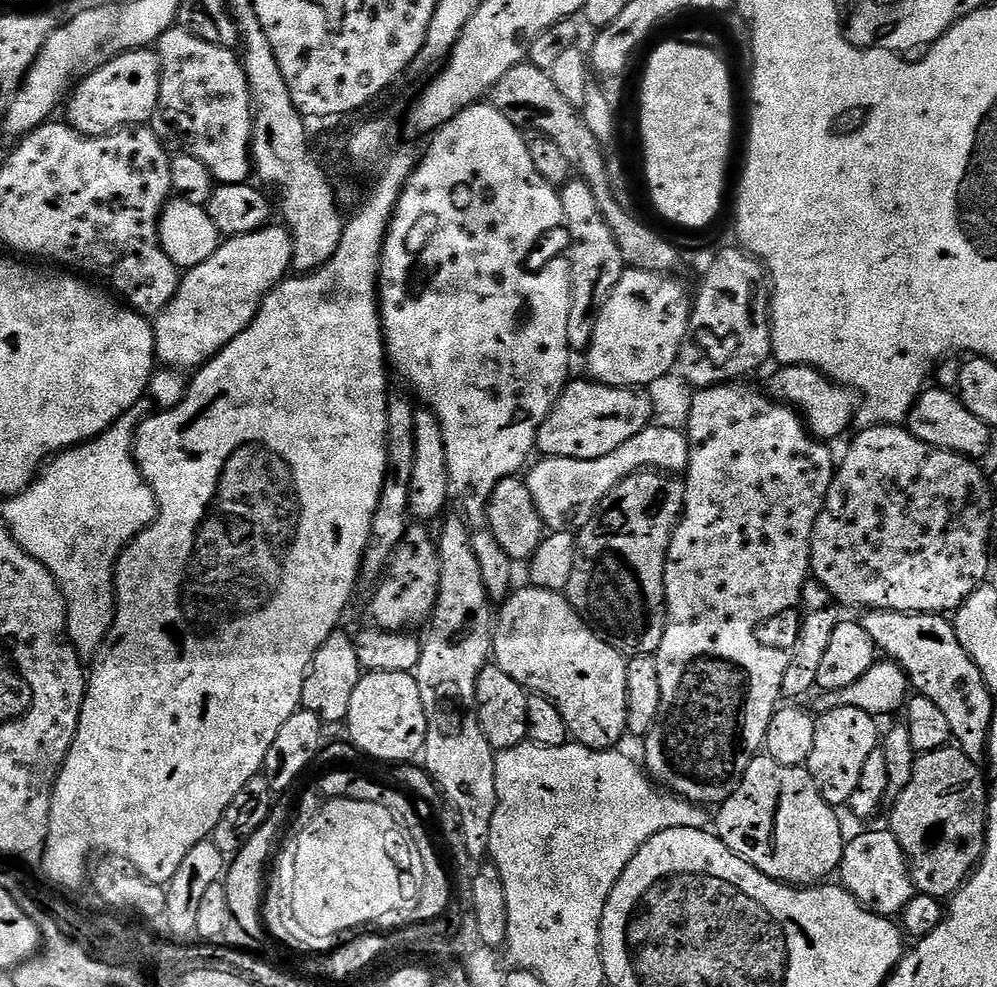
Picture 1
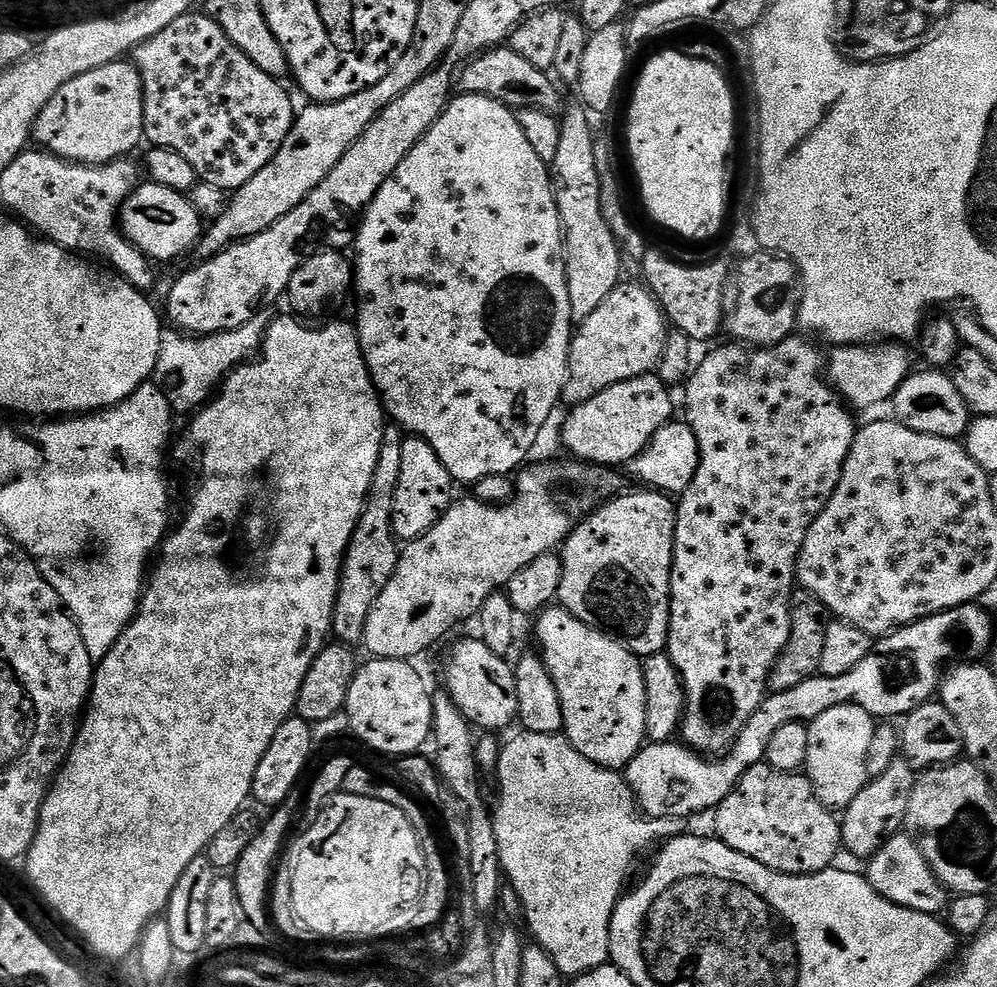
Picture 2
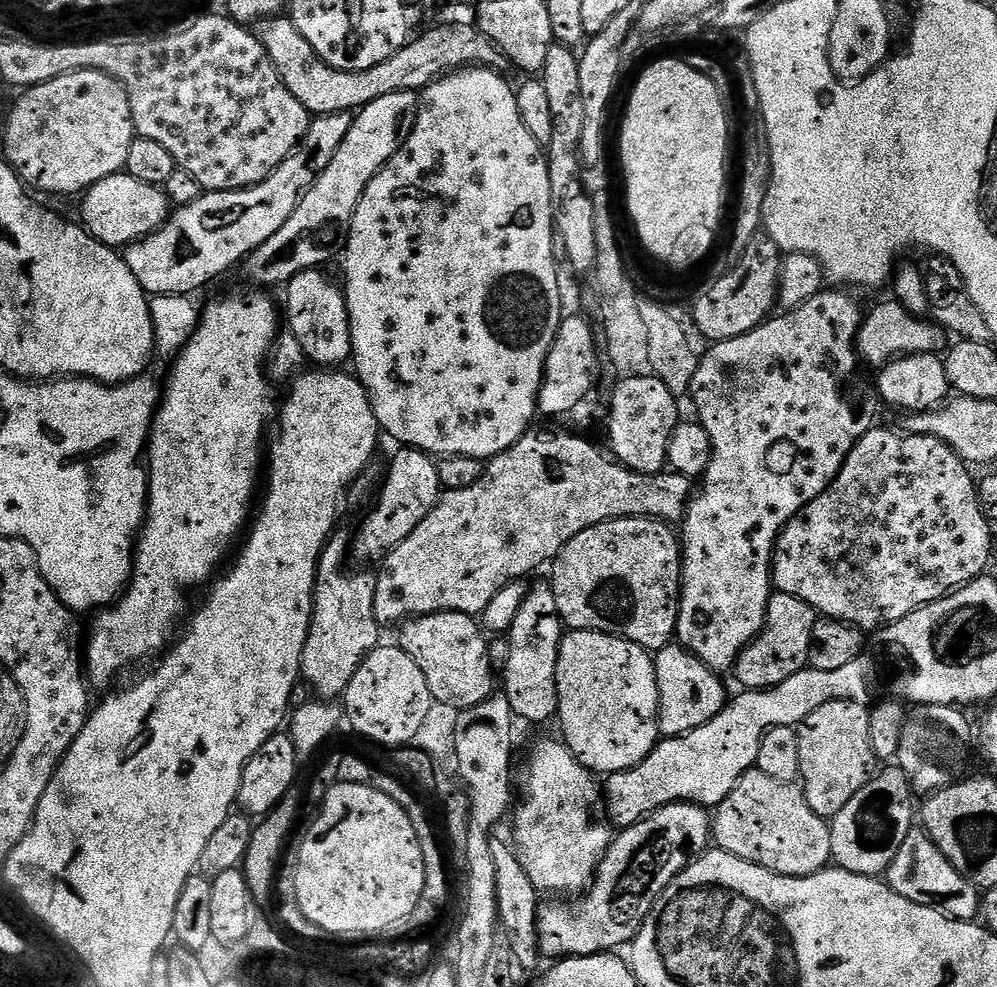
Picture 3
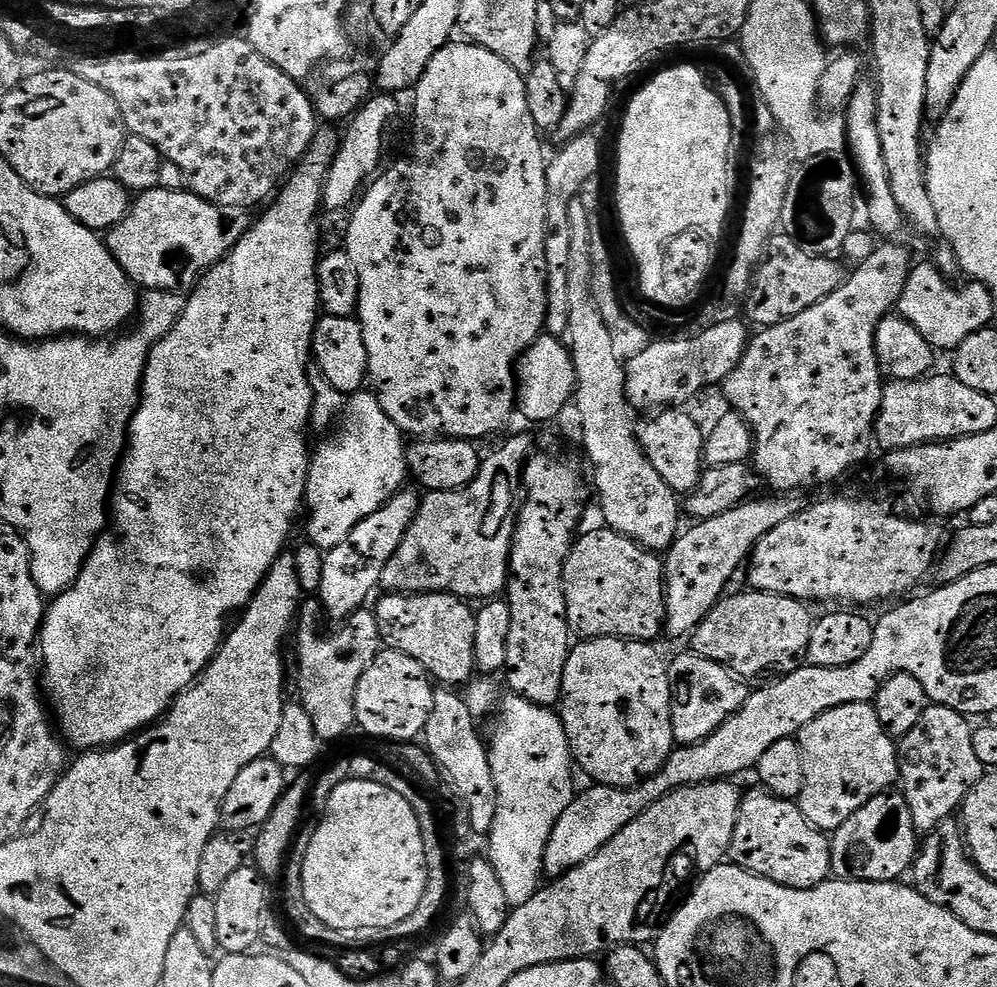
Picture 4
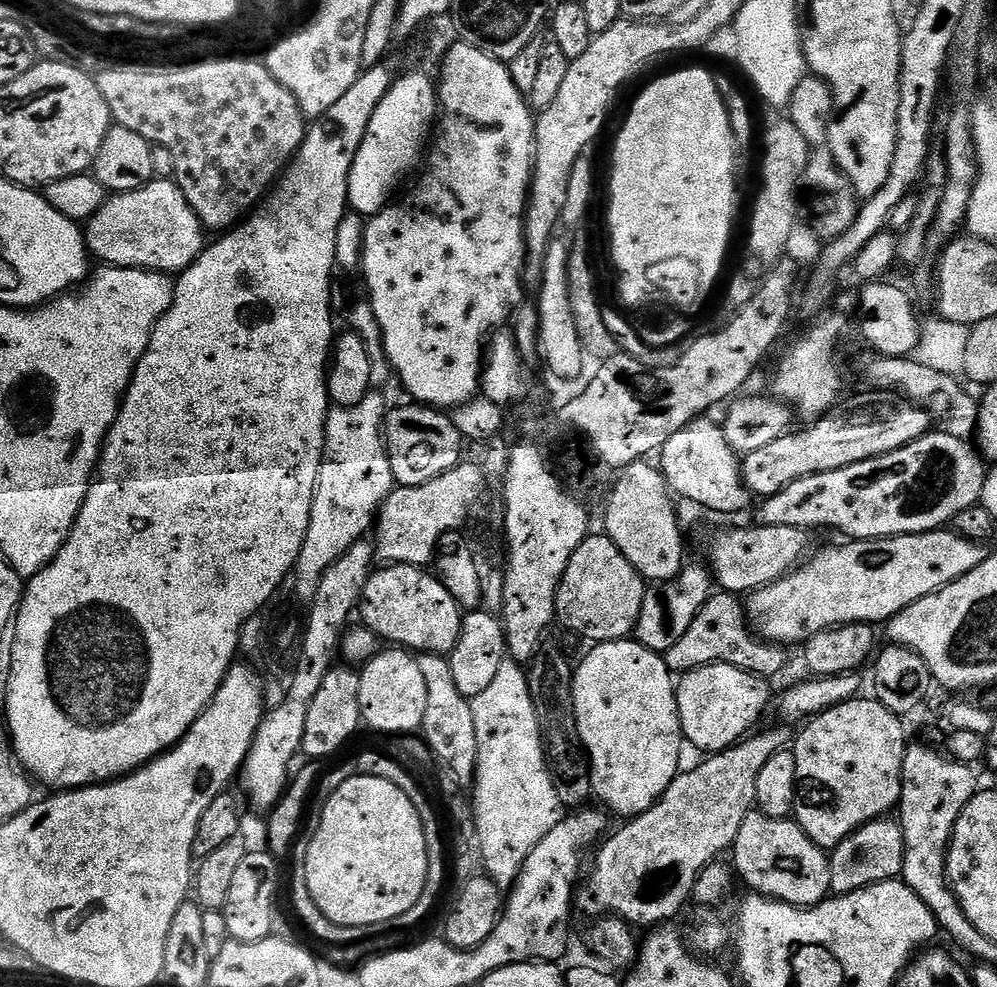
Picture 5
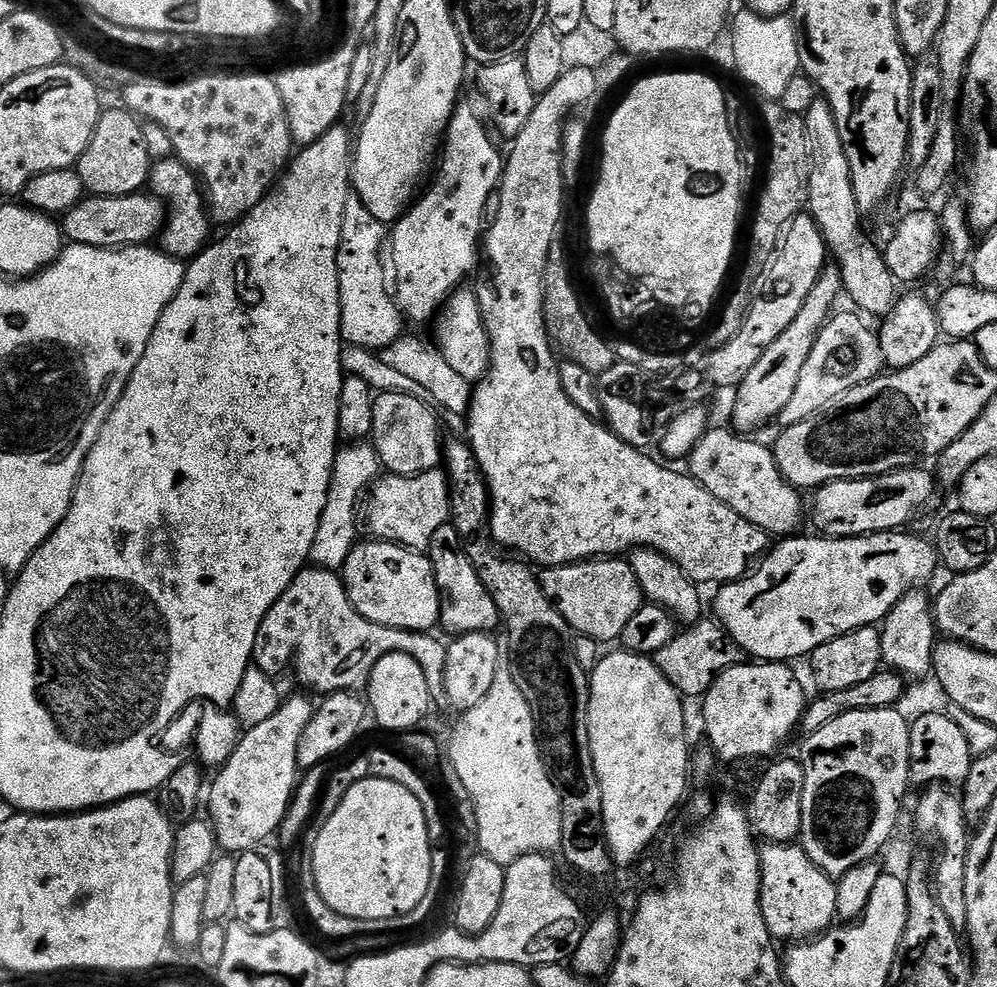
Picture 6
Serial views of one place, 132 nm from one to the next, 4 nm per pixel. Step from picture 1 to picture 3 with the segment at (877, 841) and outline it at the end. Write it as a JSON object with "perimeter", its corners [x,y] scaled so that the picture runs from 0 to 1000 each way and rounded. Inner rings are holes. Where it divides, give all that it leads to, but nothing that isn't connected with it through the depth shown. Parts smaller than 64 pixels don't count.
{"perimeter":[[[917,837],[913,845],[909,845],[909,853],[897,865],[897,873],[893,873],[889,884],[889,894],[897,902],[897,906],[905,906],[913,914],[921,914],[921,918],[933,918],[954,932],[978,933],[983,927],[984,905],[973,893],[941,861],[941,857],[931,848],[926,838]]]}

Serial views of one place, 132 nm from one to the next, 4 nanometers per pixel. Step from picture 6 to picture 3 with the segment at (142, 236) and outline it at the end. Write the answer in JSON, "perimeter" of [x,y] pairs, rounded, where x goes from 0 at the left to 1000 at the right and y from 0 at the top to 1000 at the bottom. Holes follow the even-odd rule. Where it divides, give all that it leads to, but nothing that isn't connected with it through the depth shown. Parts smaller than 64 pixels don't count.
{"perimeter":[[[348,113],[316,119],[297,153],[289,157],[271,180],[253,190],[205,195],[187,210],[177,211],[156,235],[127,248],[123,260],[134,282],[152,300],[187,300],[197,298],[204,288],[231,275],[241,262],[242,266],[287,229],[287,221],[295,217],[305,196],[323,172],[331,168],[331,160],[343,148],[343,140],[347,140],[352,127],[353,118]]]}

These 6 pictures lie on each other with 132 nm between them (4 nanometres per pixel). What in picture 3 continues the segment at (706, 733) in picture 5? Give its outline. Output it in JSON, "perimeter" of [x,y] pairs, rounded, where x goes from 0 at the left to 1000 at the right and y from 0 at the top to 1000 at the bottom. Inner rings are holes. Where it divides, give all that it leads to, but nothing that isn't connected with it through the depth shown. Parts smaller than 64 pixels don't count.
{"perimeter":[[[681,651],[669,652],[657,662],[656,683],[660,691],[660,711],[662,712],[663,747],[687,746],[700,736],[708,736],[726,718],[732,708],[732,701],[726,698],[721,684],[694,661],[682,656]]]}

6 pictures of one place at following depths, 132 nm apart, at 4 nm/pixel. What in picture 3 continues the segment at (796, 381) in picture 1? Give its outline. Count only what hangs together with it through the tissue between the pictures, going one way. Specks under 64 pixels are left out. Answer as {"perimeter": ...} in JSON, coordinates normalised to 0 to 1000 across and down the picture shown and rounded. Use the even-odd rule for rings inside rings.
{"perimeter":[[[891,302],[888,308],[880,312],[870,313],[869,319],[863,325],[863,337],[859,340],[859,355],[863,358],[864,366],[876,375],[882,375],[904,361],[917,359],[943,359],[948,356],[949,336],[942,328],[932,326],[928,321],[918,320],[910,316],[898,302]]]}

